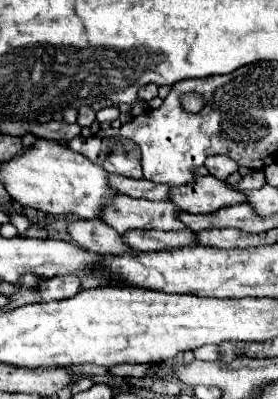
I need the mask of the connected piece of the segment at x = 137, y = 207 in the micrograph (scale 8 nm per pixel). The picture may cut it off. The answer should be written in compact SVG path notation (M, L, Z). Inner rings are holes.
M119 195L111 205L107 205L107 213L99 217L107 221L117 233L125 233L127 229L159 229L159 231L177 231L185 229L185 225L177 219L179 207L171 201L147 201Z

